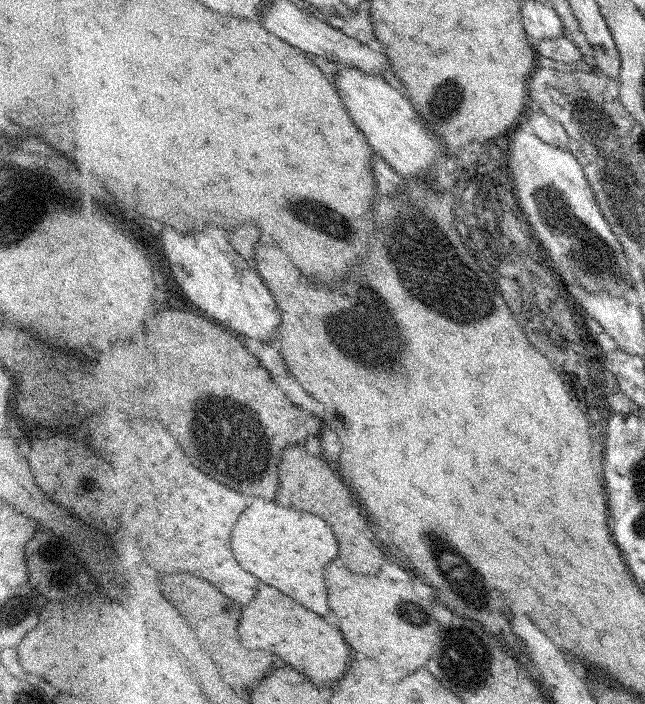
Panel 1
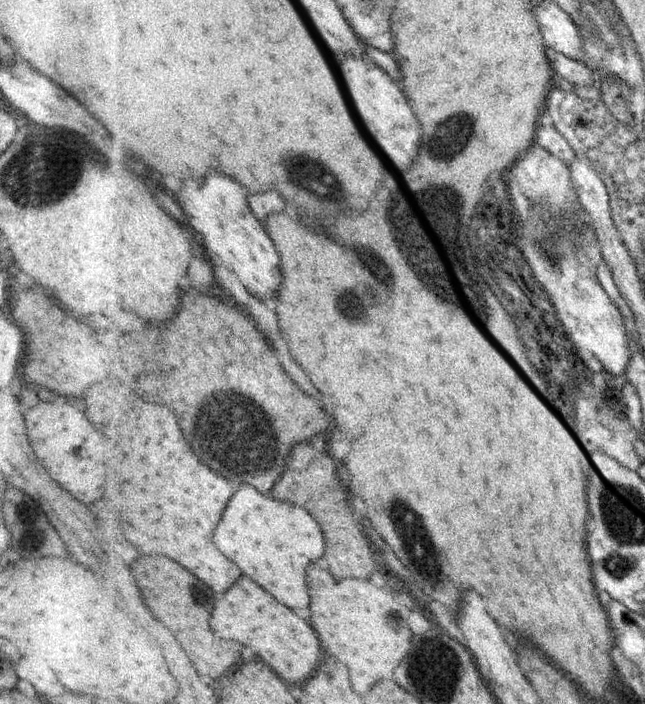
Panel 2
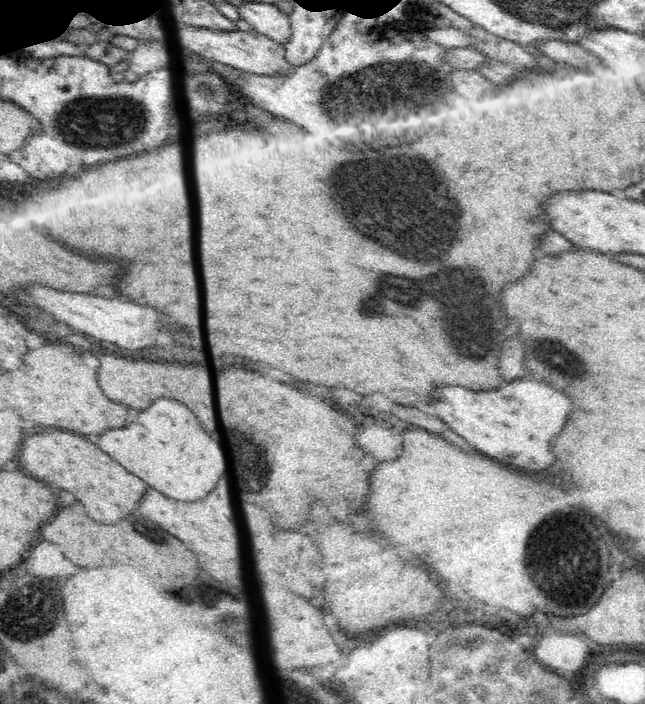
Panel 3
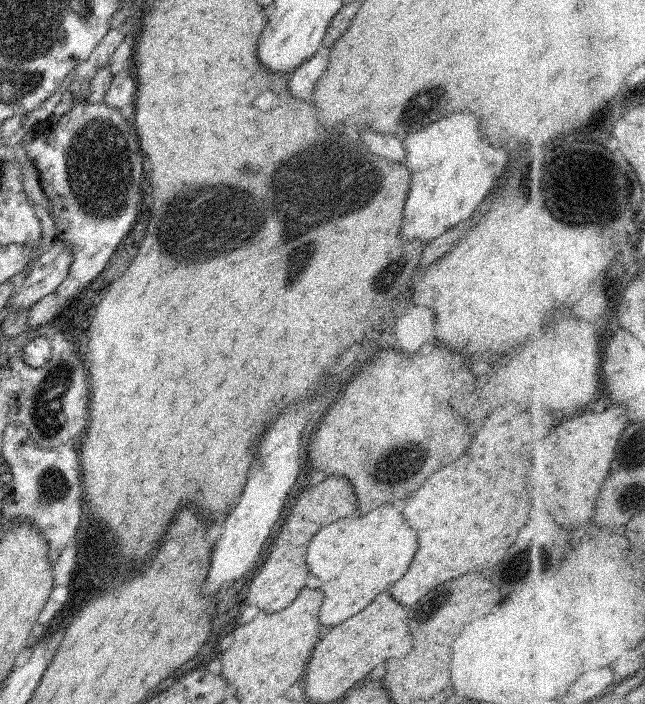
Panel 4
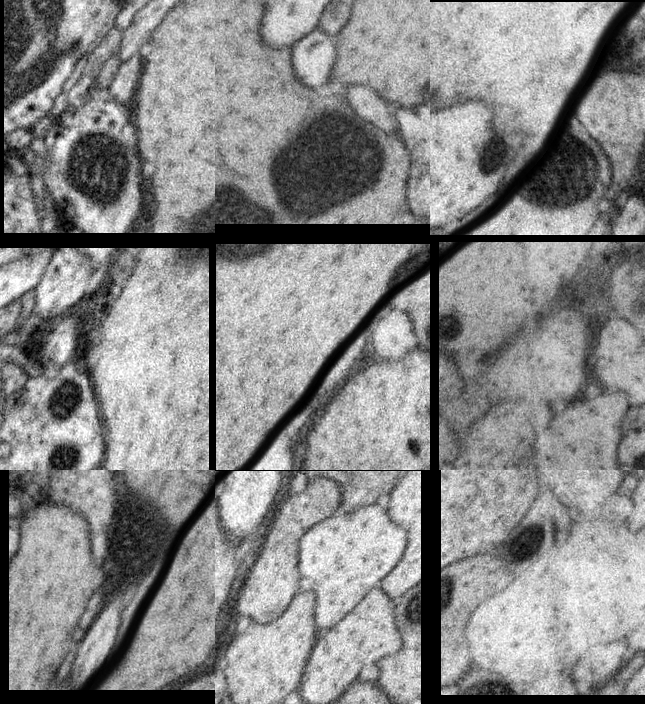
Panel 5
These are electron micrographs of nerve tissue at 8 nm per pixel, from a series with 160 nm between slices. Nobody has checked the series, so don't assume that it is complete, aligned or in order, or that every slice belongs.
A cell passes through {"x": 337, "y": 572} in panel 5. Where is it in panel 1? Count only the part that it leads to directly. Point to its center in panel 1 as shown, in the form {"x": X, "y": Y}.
{"x": 285, "y": 549}

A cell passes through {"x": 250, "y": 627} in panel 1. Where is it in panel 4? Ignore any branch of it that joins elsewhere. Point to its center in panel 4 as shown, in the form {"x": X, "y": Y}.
{"x": 340, "y": 662}

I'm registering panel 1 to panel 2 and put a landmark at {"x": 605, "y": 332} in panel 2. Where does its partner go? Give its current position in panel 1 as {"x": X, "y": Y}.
{"x": 606, "y": 291}

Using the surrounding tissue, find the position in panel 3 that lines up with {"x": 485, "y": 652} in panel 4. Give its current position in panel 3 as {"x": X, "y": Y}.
{"x": 112, "y": 591}

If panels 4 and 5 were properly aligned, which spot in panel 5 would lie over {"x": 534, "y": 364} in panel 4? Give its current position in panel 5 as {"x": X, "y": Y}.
{"x": 532, "y": 351}

